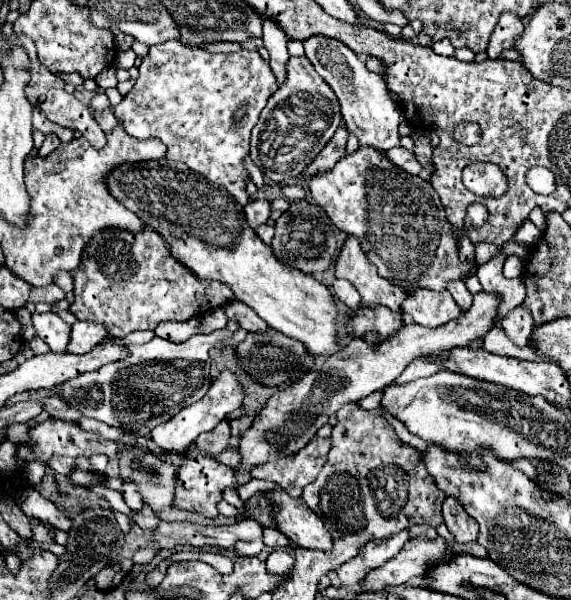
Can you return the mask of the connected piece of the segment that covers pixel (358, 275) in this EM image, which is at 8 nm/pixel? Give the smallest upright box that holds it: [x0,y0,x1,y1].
[336,237,406,313]

